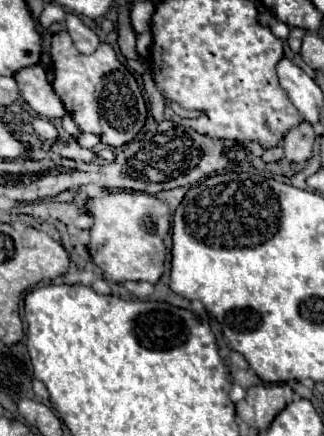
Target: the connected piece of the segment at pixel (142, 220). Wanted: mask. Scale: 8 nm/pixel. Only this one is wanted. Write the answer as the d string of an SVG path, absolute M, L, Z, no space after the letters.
M108 192L100 198L88 200L88 214L94 218L94 226L90 228L90 254L94 264L114 282L128 282L128 280L146 280L156 284L164 272L166 262L166 246L164 238L170 230L170 206L166 200L150 196L146 192Z

